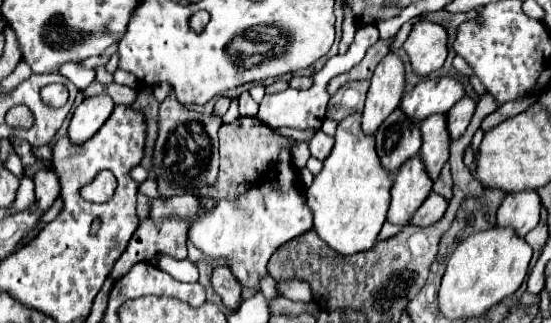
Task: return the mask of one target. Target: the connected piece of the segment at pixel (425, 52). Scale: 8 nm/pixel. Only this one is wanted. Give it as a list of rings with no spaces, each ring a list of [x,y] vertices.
[[[431,21],[415,23],[407,41],[403,43],[403,49],[409,55],[413,71],[421,77],[427,77],[445,63],[447,31],[443,25]]]

